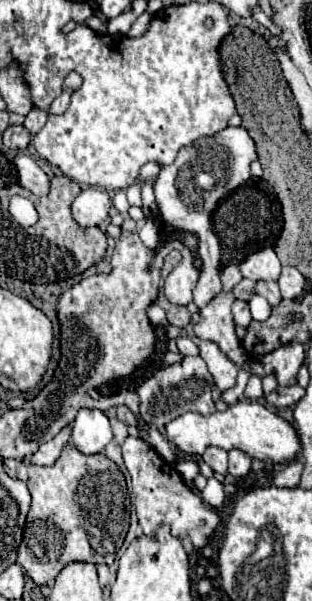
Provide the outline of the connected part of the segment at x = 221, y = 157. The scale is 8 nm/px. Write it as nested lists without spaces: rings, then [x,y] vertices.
[[[224,128],[214,136],[206,136],[190,146],[184,146],[172,164],[162,166],[156,178],[154,196],[162,220],[198,236],[198,254],[202,258],[202,268],[192,300],[198,306],[198,310],[202,310],[222,290],[220,244],[210,224],[210,212],[214,210],[220,198],[224,198],[234,188],[242,186],[250,178],[250,162],[254,158],[254,140],[248,136],[248,132],[244,128]]]

